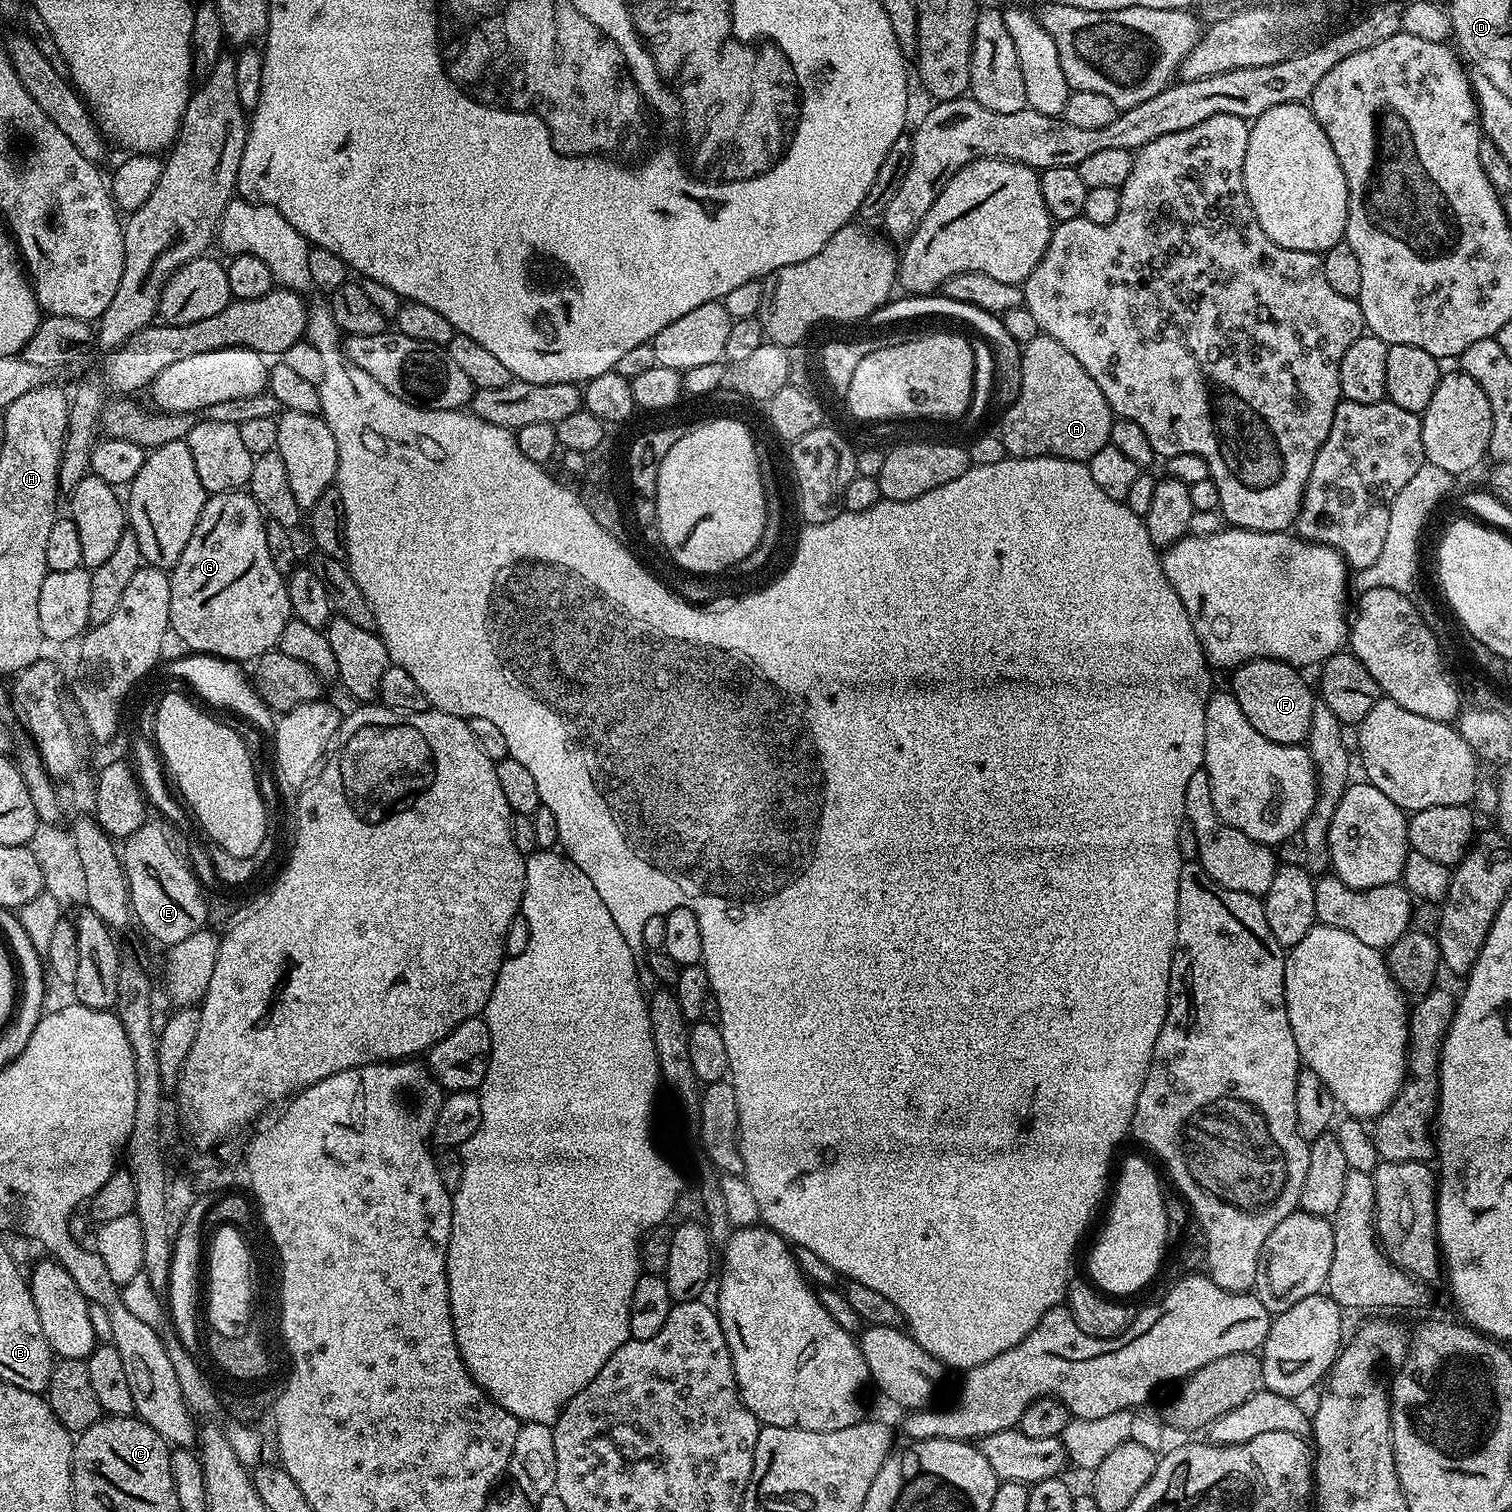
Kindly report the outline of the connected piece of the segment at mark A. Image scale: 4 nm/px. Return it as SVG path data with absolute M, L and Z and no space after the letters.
M1042 334L1034 338L1034 342L1023 345L1020 369L1020 393L1013 404L1003 409L1004 421L998 429L1000 441L1009 457L1060 456L1063 460L1087 462L1091 456L1098 454L1098 450L1108 445L1114 419L1112 407L1106 402L1102 390L1098 390L1098 382L1094 382L1094 378L1090 378L1090 374L1082 370L1082 362L1078 362L1078 358L1074 358L1074 354L1066 350L1066 346Z

